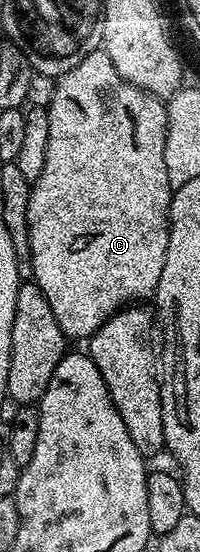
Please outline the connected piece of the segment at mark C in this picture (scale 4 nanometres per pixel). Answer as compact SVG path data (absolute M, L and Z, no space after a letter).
M100 49L89 53L89 57L85 57L81 65L69 69L69 73L56 78L53 101L46 109L49 117L49 149L45 149L45 169L41 169L41 177L34 179L31 184L27 218L31 275L41 293L45 293L45 301L49 301L53 317L57 317L57 325L61 325L68 340L86 341L97 329L101 329L101 325L110 315L122 311L124 307L136 301L150 300L157 289L157 281L161 281L161 268L165 266L165 253L169 245L169 216L173 194L165 167L167 108L160 96L150 95L147 91L137 89L137 85L125 81L125 77L121 77L121 73L113 69L109 53Z

